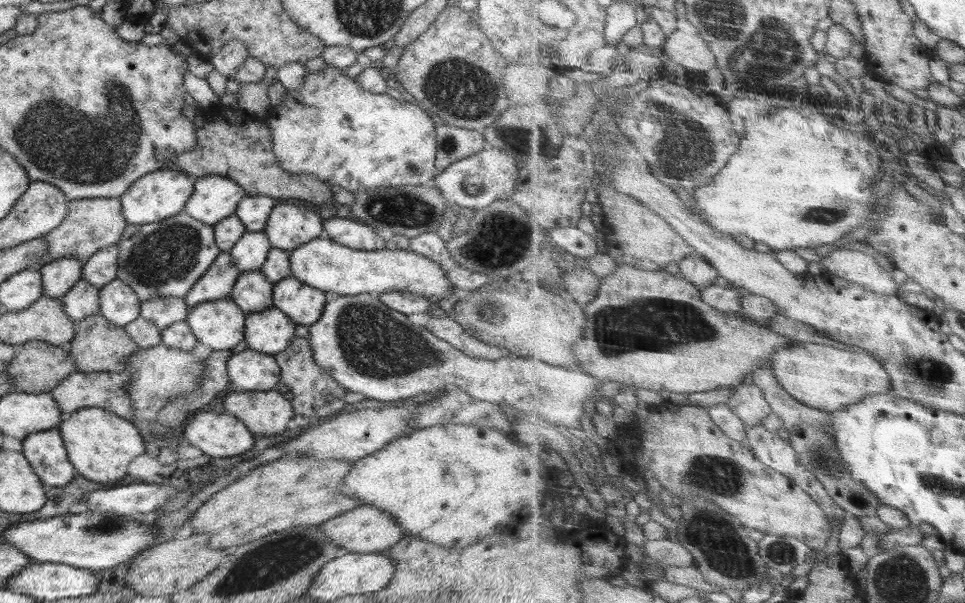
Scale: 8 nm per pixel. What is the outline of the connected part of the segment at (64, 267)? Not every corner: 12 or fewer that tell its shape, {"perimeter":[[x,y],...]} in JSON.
{"perimeter":[[71,257],[40,268],[44,295],[61,300],[82,279]]}

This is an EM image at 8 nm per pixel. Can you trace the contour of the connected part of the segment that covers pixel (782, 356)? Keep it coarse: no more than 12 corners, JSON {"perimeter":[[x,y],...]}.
{"perimeter":[[807,341],[772,364],[786,391],[834,412],[894,391],[864,349]]}

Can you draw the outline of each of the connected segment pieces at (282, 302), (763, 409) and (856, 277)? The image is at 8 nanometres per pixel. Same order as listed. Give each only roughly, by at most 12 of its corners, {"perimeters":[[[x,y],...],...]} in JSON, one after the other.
{"perimeters":[[[292,276],[273,283],[272,304],[314,324],[329,295]],[[738,384],[728,405],[748,425],[773,412],[764,390]],[[834,250],[826,270],[878,294],[898,295],[892,272],[861,251]]]}

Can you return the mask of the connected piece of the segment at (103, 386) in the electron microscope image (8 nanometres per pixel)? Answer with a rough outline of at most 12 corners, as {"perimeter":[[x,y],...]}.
{"perimeter":[[80,372],[50,394],[65,416],[104,408],[136,416],[122,372]]}

